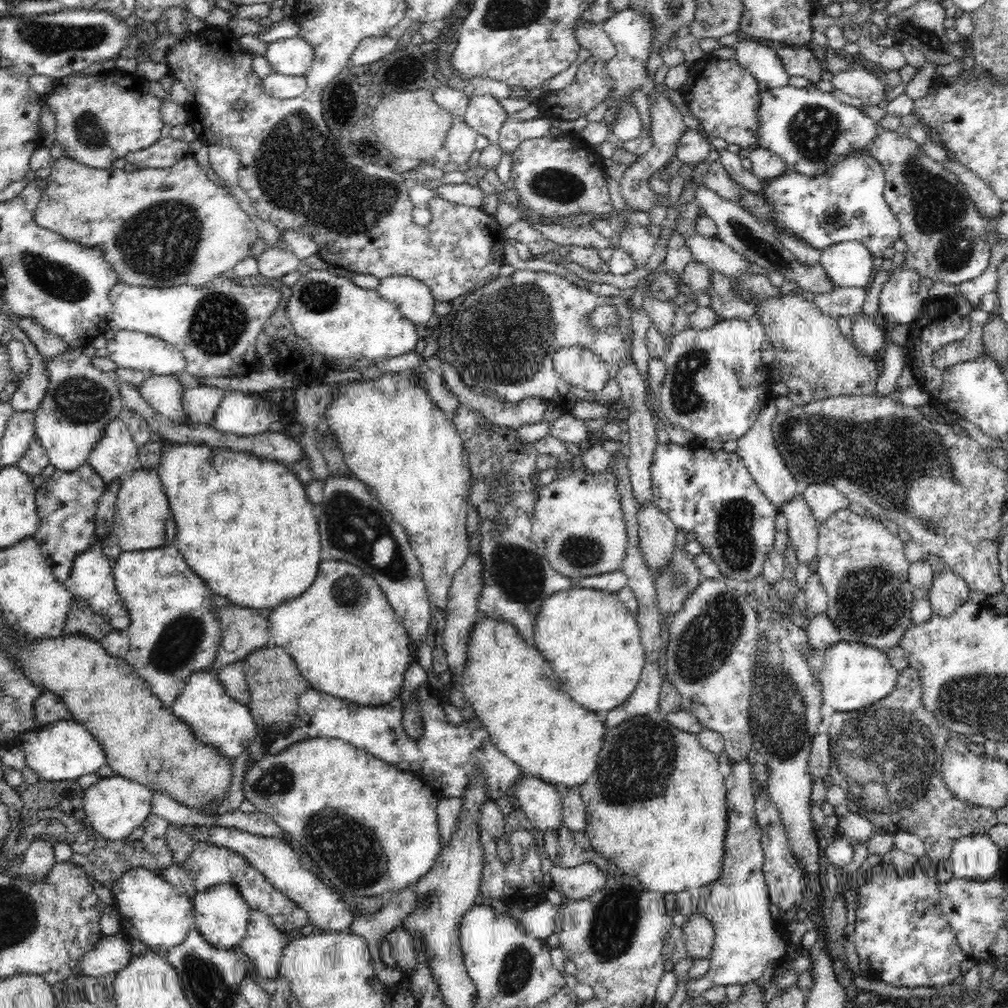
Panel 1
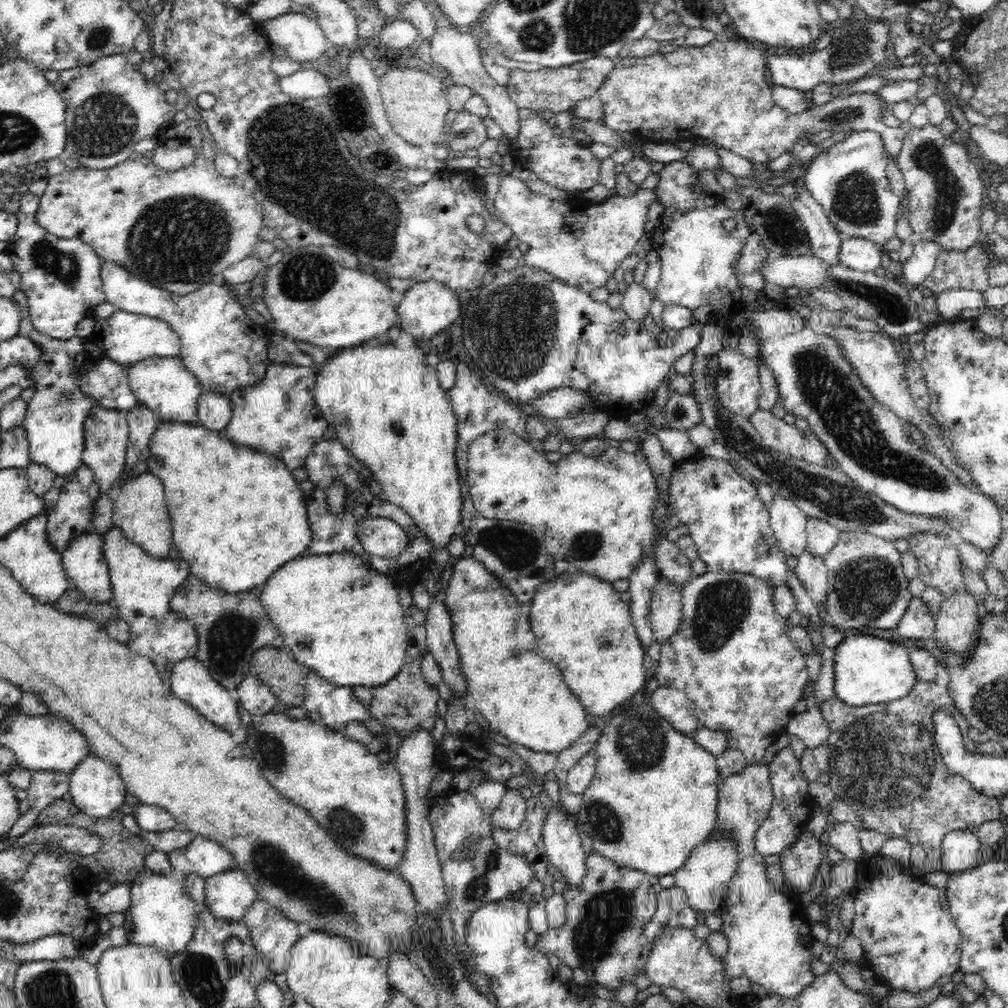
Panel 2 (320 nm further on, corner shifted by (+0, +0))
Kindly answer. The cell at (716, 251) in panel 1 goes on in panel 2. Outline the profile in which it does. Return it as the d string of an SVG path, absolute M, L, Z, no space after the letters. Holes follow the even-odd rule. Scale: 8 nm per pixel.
M809 254L766 258L760 271L766 282L771 282L780 288L790 286L799 289L820 288L830 280L828 265L821 258Z

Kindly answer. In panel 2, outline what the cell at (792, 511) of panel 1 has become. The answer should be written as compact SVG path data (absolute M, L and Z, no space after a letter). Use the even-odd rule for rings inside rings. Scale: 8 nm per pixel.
M807 548L797 559L794 574L824 615L824 602L829 590L829 570L825 565L825 559L810 554Z

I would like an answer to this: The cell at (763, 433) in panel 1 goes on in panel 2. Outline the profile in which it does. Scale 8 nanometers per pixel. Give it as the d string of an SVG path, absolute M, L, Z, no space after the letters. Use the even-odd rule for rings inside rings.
M774 494L768 512L769 525L780 550L786 556L800 556L807 548L806 513L779 494Z

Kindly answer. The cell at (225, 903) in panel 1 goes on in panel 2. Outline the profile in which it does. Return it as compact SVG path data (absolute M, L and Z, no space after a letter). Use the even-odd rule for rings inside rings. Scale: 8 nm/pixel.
M242 870L222 871L205 879L205 906L227 922L241 922L246 911L258 902L257 892Z

